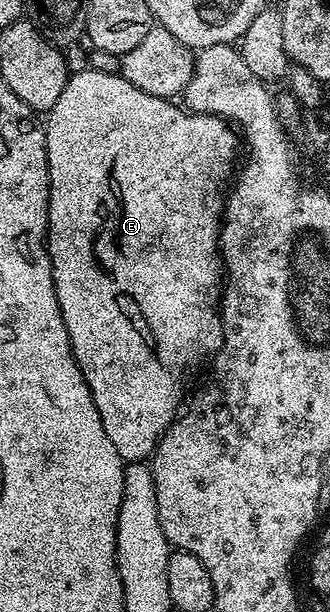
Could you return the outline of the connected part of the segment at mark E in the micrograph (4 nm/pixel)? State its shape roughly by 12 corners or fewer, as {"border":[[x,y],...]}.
{"border":[[91,69],[43,122],[55,296],[145,462],[221,351],[239,134]]}

